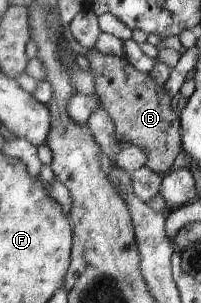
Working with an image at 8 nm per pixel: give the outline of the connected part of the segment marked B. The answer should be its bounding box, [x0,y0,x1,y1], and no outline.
[84,48,181,177]

